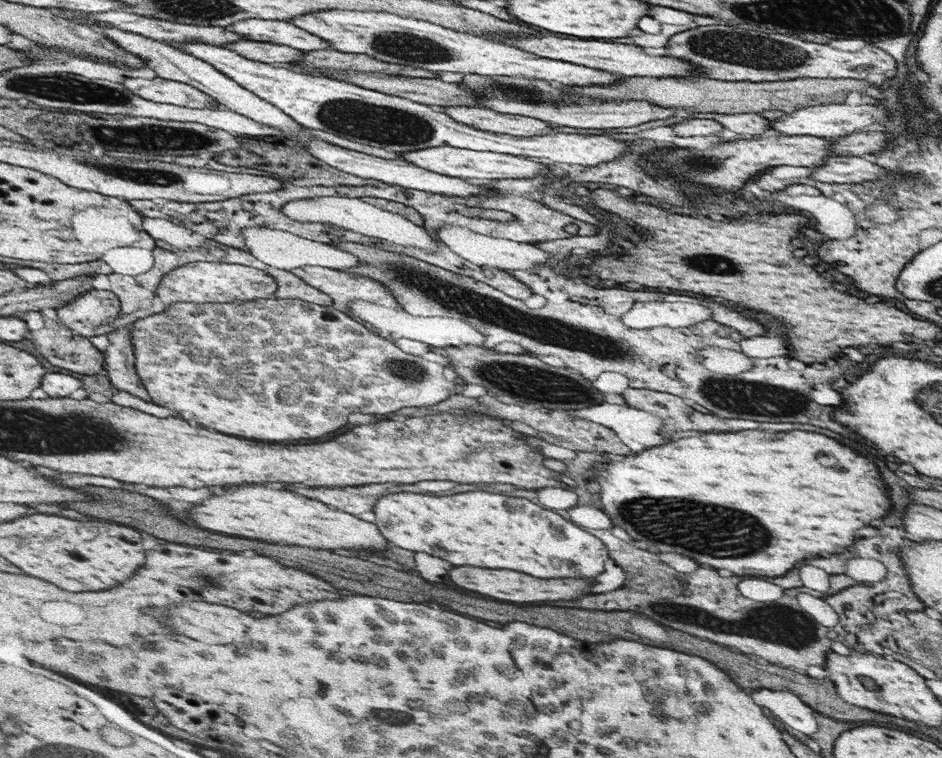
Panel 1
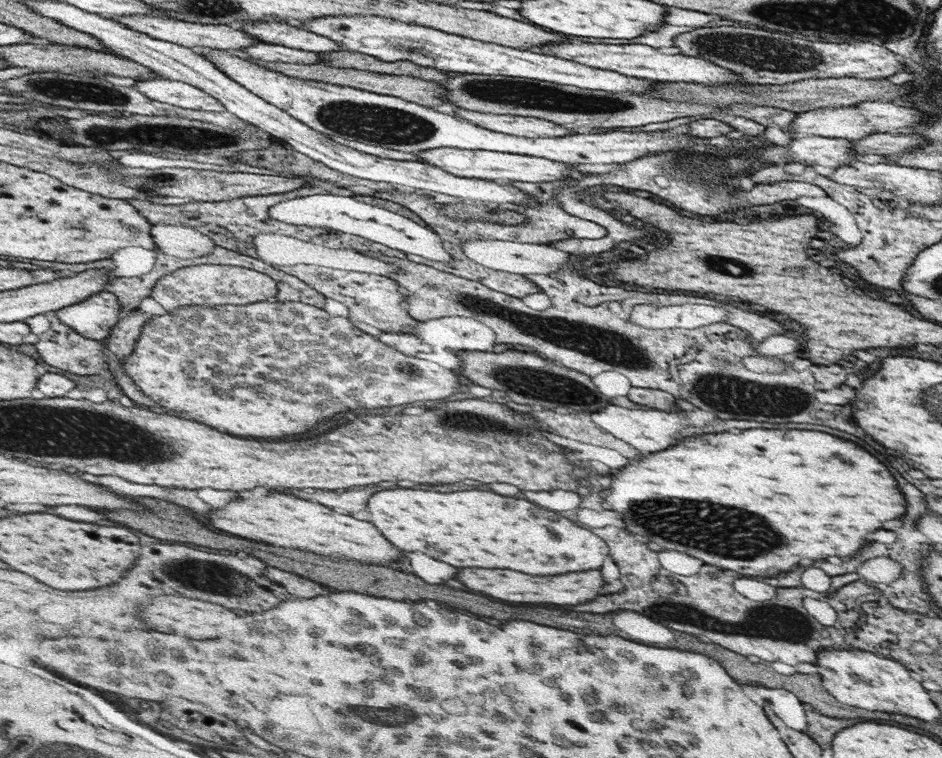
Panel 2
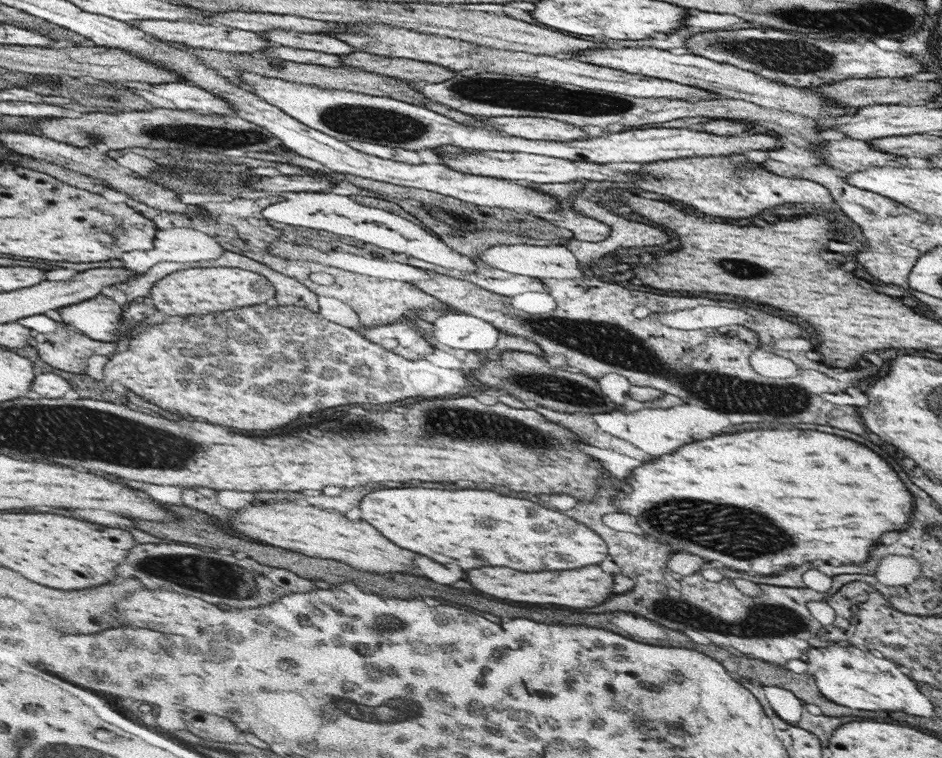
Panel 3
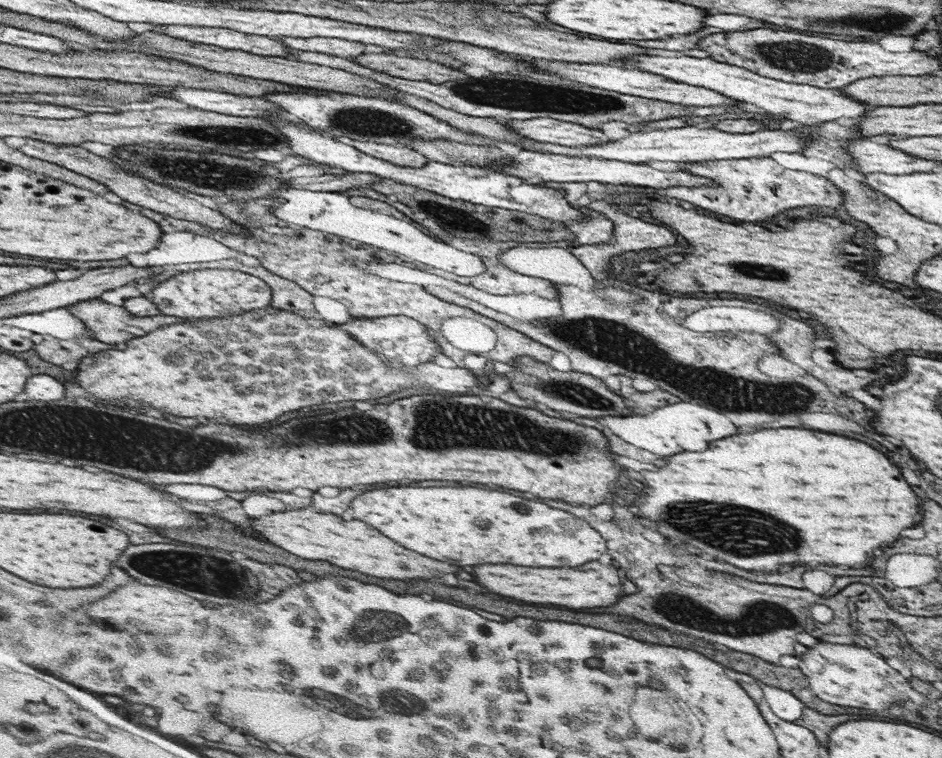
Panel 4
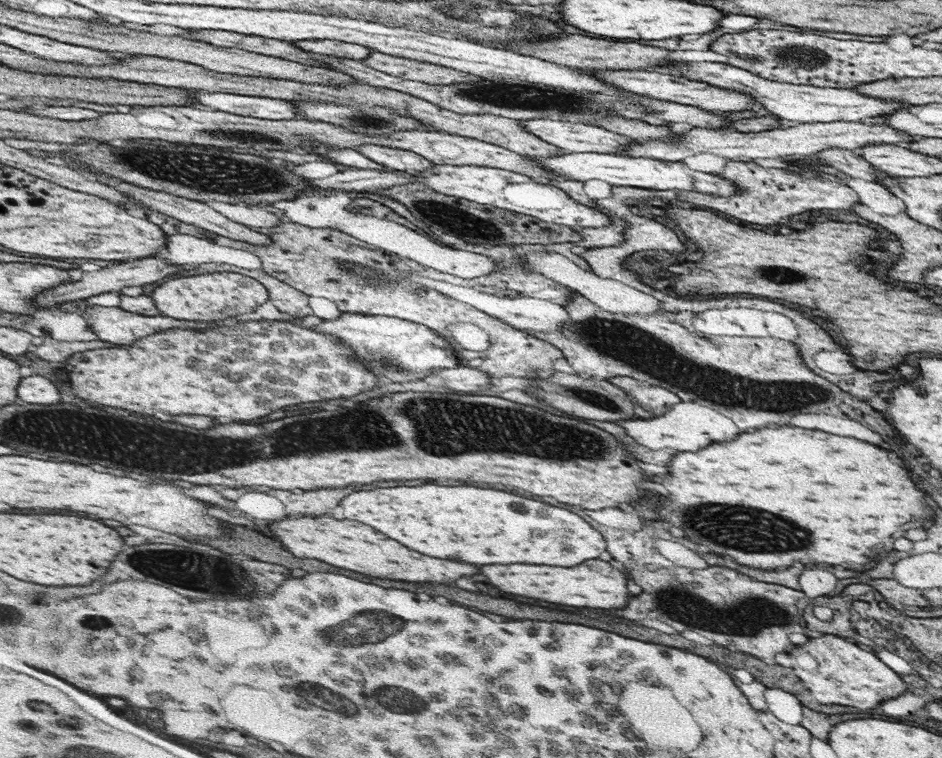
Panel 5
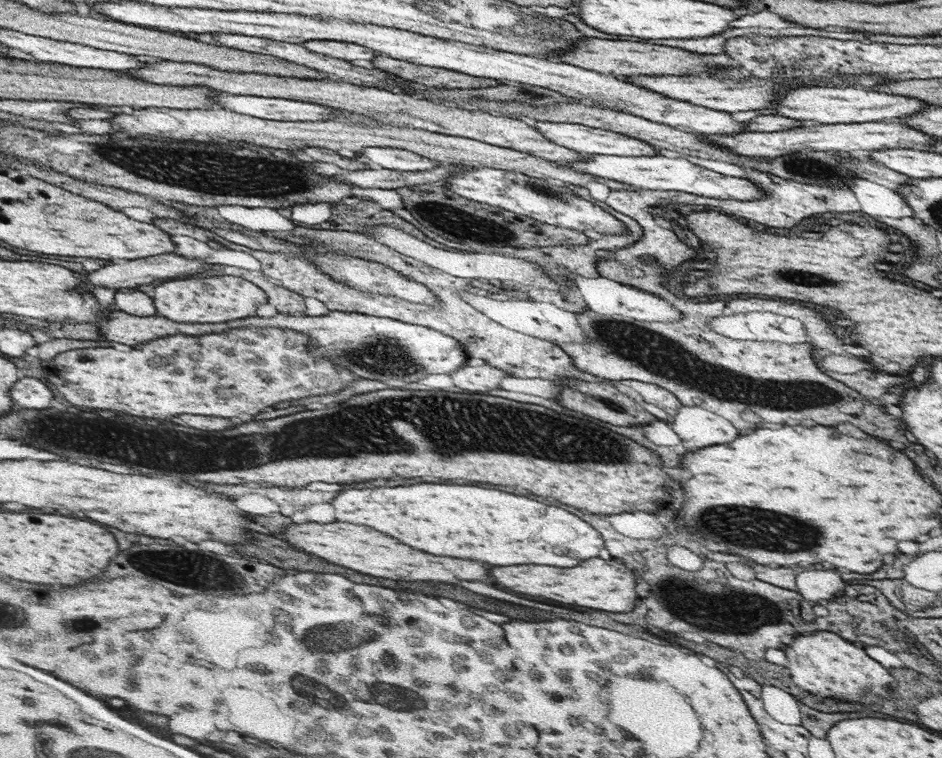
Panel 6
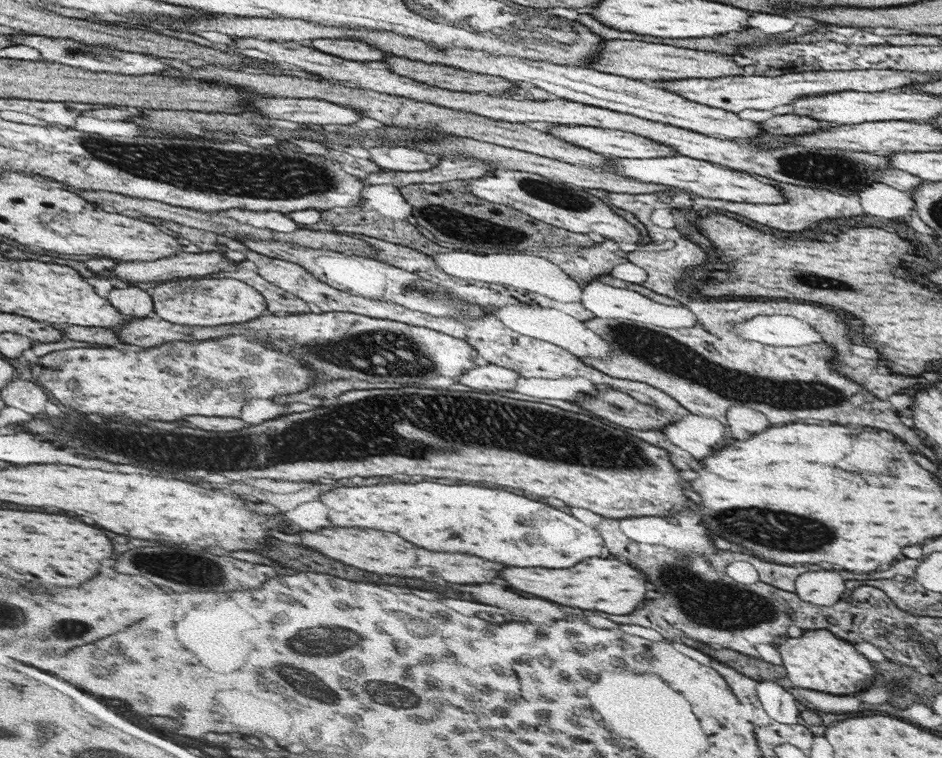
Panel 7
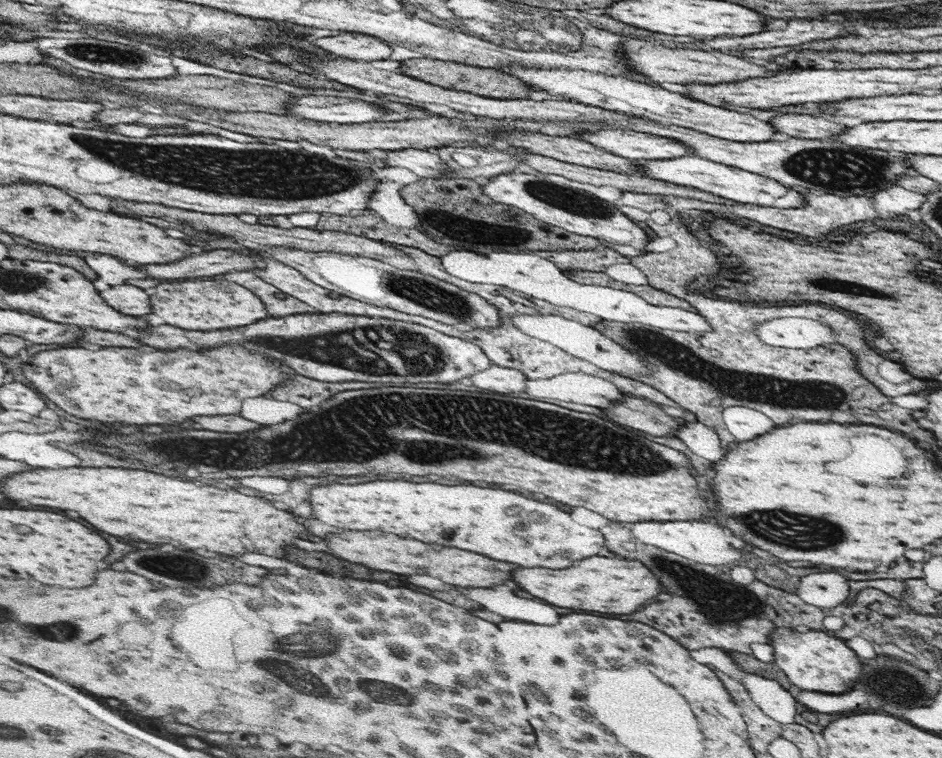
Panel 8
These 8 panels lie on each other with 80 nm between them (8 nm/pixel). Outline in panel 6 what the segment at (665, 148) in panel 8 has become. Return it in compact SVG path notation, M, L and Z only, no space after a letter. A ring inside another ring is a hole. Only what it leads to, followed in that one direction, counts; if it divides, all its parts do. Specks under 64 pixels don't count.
M538 121L536 130L548 140L582 155L652 156L659 150L647 142L582 124Z

